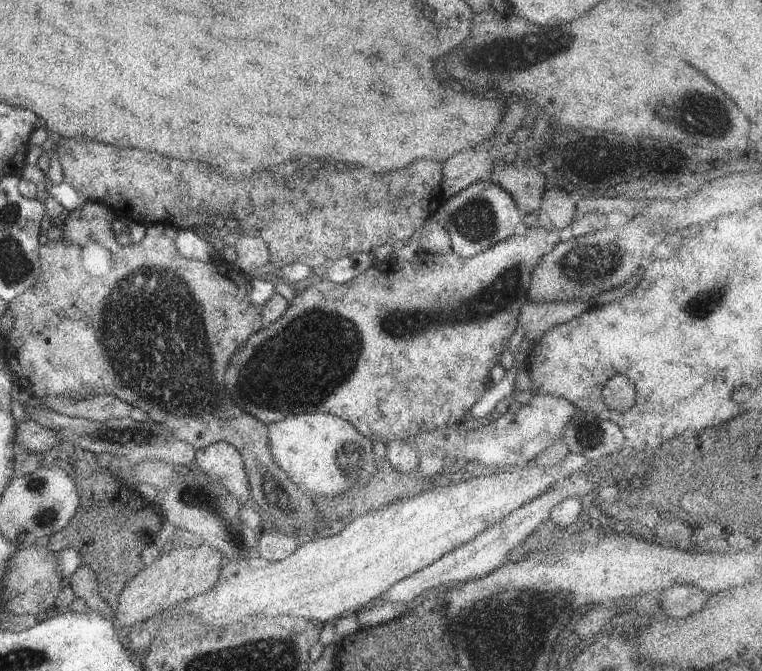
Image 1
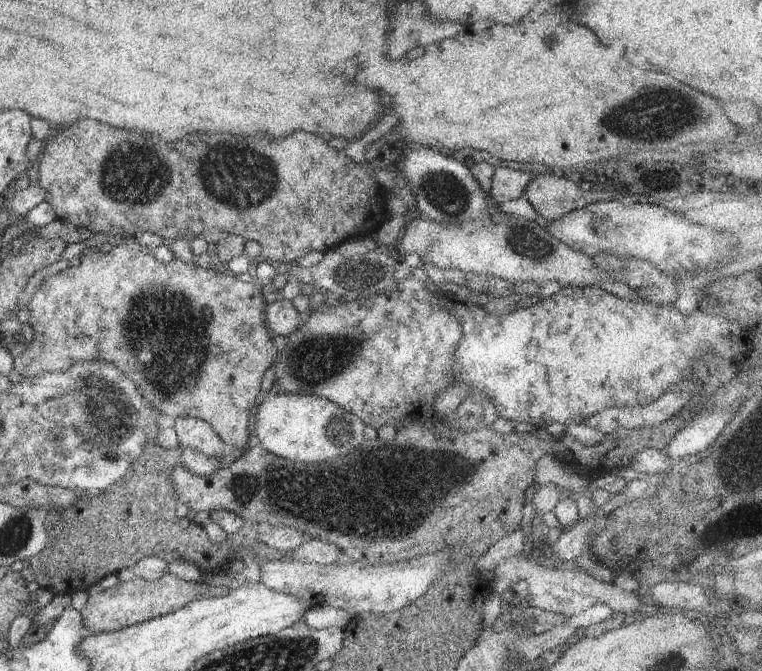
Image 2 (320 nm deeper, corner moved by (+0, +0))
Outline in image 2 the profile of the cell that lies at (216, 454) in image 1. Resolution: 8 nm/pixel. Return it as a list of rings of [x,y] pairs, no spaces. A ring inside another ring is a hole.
[[[186,416],[176,418],[175,421],[174,430],[183,447],[192,448],[219,461],[229,451],[227,444],[220,440],[218,434],[204,420]]]

